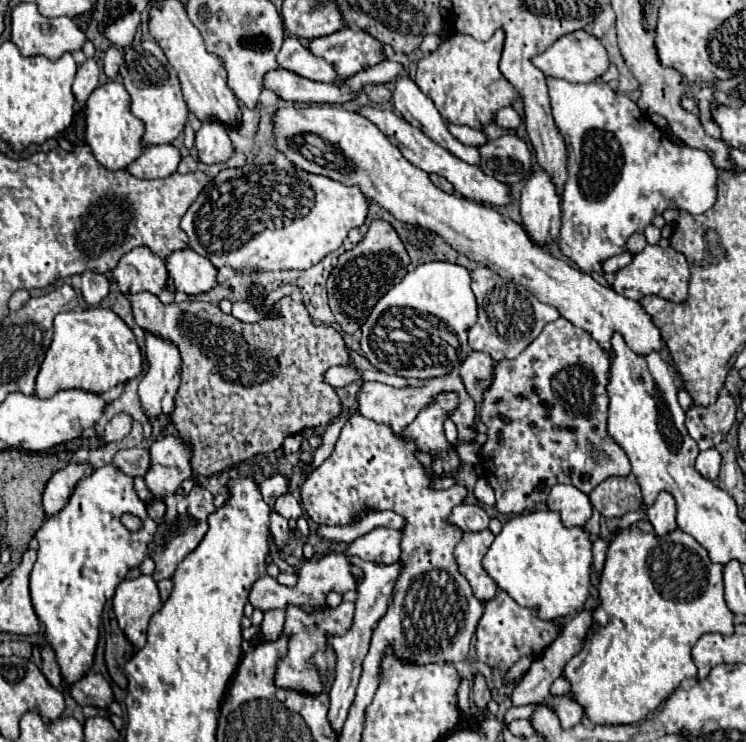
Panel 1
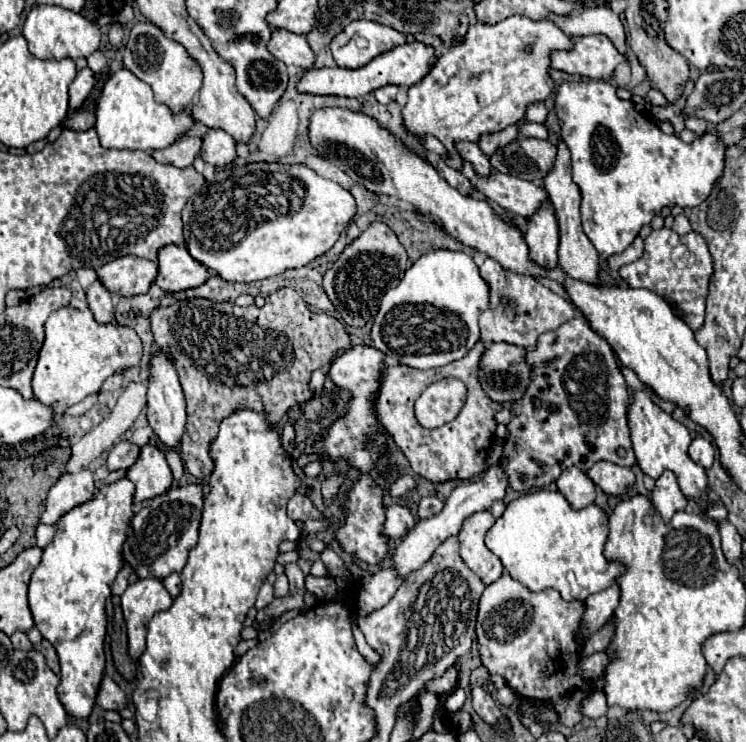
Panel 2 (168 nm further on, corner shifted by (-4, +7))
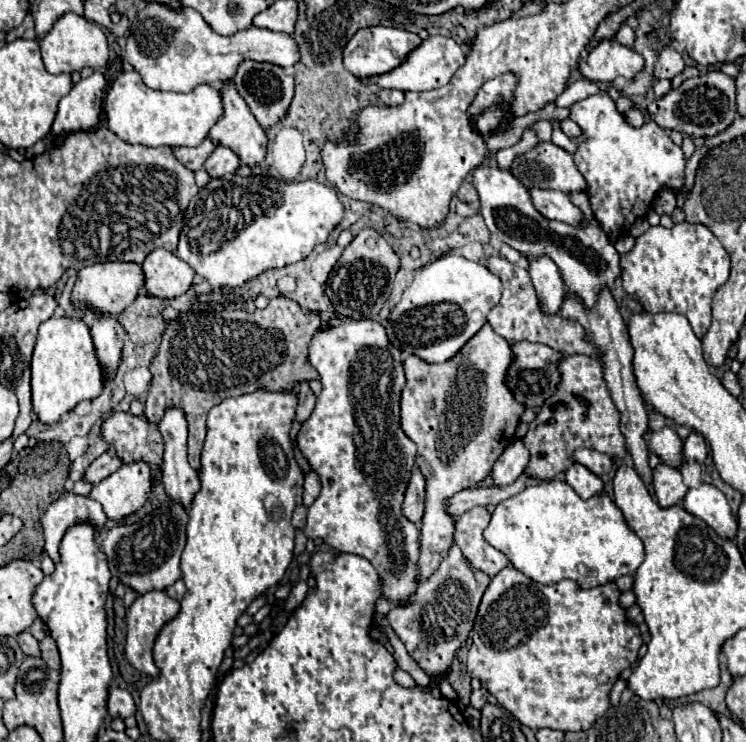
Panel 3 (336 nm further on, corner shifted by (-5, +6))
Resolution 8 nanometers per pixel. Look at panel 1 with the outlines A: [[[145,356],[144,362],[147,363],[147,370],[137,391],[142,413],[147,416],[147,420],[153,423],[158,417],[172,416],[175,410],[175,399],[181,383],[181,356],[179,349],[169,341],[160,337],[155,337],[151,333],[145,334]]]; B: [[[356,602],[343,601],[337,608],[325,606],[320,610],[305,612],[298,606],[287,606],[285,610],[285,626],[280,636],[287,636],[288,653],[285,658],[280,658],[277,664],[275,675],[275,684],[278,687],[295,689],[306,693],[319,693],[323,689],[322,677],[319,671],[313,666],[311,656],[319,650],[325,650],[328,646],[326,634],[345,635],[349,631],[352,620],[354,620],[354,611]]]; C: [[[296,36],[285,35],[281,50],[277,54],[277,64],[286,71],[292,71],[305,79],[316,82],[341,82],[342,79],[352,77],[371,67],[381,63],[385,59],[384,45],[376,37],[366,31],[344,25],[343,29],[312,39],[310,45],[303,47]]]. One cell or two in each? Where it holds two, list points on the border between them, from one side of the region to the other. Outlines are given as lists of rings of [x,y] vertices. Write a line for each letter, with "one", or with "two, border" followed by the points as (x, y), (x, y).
A: one
B: one
C: two, border (308, 47), (314, 54), (323, 58), (332, 67), (340, 80)

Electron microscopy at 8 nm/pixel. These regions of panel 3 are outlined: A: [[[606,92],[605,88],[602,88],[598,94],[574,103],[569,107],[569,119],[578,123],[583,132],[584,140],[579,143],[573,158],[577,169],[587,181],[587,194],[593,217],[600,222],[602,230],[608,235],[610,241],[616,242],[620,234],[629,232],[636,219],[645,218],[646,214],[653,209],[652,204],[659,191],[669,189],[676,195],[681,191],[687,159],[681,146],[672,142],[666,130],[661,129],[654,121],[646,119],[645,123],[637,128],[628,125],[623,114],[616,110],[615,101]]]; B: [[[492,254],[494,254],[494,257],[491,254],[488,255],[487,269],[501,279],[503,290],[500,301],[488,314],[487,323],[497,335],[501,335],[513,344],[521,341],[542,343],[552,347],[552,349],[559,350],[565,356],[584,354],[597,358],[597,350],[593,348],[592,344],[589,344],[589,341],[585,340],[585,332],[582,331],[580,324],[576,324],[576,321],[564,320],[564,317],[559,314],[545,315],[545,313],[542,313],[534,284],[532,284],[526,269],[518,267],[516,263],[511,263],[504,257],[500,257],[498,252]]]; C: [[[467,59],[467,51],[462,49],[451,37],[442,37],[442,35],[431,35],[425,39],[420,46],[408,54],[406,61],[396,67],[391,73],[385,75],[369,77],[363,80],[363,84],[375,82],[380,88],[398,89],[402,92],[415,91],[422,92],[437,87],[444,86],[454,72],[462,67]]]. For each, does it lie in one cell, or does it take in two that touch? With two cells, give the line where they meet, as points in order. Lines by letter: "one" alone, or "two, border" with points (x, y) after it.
A: one
B: one
C: one

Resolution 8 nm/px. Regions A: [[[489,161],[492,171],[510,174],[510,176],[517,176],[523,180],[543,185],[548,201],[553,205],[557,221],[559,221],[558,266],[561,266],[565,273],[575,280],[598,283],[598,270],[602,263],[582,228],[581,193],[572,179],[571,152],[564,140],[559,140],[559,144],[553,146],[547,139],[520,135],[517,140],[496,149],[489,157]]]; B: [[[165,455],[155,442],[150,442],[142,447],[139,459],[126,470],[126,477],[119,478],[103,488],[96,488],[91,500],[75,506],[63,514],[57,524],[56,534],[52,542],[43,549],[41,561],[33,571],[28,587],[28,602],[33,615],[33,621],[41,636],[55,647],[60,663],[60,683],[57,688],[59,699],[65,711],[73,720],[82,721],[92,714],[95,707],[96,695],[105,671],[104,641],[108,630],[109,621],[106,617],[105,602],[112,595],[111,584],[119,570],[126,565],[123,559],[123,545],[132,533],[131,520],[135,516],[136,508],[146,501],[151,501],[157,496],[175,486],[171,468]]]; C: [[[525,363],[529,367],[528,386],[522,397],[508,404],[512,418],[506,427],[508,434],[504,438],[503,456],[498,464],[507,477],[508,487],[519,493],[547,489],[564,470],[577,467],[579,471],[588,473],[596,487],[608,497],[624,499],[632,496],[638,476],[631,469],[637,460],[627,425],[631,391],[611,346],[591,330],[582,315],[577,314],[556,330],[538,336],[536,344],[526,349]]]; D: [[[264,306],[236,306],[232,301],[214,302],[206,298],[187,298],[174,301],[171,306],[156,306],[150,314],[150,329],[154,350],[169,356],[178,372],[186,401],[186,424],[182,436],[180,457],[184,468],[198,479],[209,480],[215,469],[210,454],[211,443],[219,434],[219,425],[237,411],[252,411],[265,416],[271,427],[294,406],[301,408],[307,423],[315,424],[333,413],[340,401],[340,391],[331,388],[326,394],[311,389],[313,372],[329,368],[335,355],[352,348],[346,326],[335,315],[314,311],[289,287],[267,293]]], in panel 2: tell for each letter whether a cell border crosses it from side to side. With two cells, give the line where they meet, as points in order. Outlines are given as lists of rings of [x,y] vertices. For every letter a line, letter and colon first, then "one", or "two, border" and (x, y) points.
A: two, border (556, 146), (552, 166), (541, 182)
B: two, border (126, 476), (135, 486), (133, 500), (137, 506)
C: two, border (630, 468), (601, 460), (588, 473)
D: one

